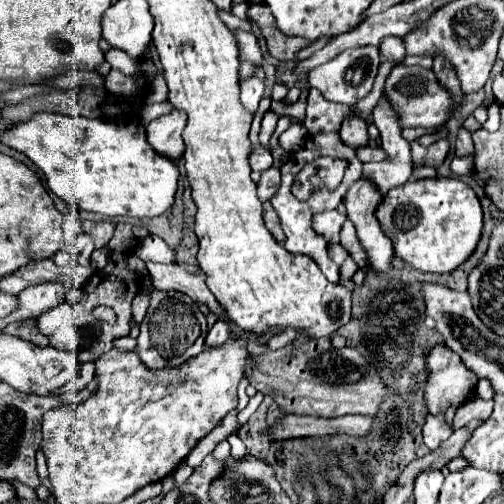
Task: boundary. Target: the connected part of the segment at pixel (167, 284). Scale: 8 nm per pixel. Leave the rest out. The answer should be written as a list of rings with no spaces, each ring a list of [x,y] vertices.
[[[146,262],[146,270],[152,278],[152,284],[158,290],[176,290],[182,294],[192,296],[192,300],[206,304],[212,312],[216,312],[218,316],[226,316],[224,308],[216,302],[216,298],[208,292],[206,286],[206,276],[198,266],[192,264],[180,264],[180,262],[172,262],[172,264],[158,264],[158,262]]]

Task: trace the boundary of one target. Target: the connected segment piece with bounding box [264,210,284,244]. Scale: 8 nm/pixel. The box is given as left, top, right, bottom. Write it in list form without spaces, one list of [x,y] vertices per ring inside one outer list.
[[[268,210],[268,212],[264,214],[264,222],[266,222],[266,228],[270,230],[270,234],[282,244],[282,242],[284,242],[284,232],[282,232],[282,228],[280,228],[278,214],[276,214],[274,210]]]

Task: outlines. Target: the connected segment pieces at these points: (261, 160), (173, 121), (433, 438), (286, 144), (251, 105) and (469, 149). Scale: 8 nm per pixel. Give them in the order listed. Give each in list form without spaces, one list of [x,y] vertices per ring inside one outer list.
[[[252,144],[252,150],[250,150],[250,166],[252,170],[266,170],[272,166],[272,154],[268,148],[264,148],[262,144]]]
[[[172,110],[170,114],[160,116],[146,126],[146,138],[158,154],[178,160],[184,152],[182,142],[184,126],[186,126],[186,112]]]
[[[426,416],[426,424],[424,424],[424,444],[430,450],[436,450],[450,434],[450,428],[444,420],[444,416]]]
[[[294,122],[286,132],[280,134],[278,142],[290,154],[290,152],[298,152],[298,148],[302,148],[302,140],[306,140],[306,136],[308,136],[308,132],[306,132],[304,124]]]
[[[256,76],[242,82],[242,104],[248,112],[256,114],[258,102],[262,96],[264,96],[264,84]]]
[[[466,128],[458,130],[456,136],[456,156],[464,156],[464,154],[472,154],[474,146],[472,146],[472,134]]]

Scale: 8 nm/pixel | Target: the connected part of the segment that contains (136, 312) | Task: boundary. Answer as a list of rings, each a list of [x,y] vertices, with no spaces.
[[[138,294],[134,300],[132,300],[132,318],[136,324],[142,322],[144,314],[146,314],[146,308],[148,308],[148,298],[144,294]]]

